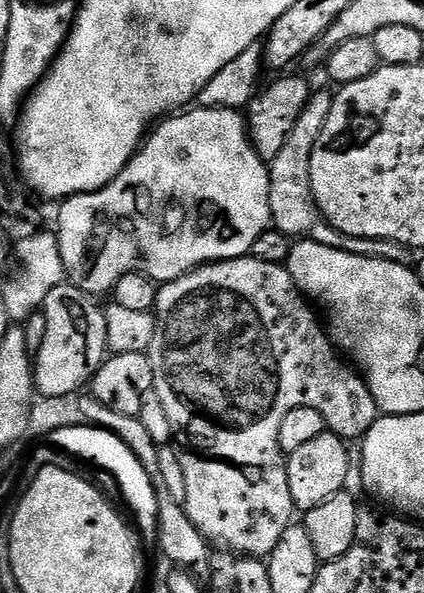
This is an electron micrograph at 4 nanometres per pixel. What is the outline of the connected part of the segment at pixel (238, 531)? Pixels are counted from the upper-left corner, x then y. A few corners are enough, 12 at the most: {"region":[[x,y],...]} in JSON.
{"region":[[287,268],[158,289],[148,353],[207,541],[269,557],[308,406],[380,416]]}

